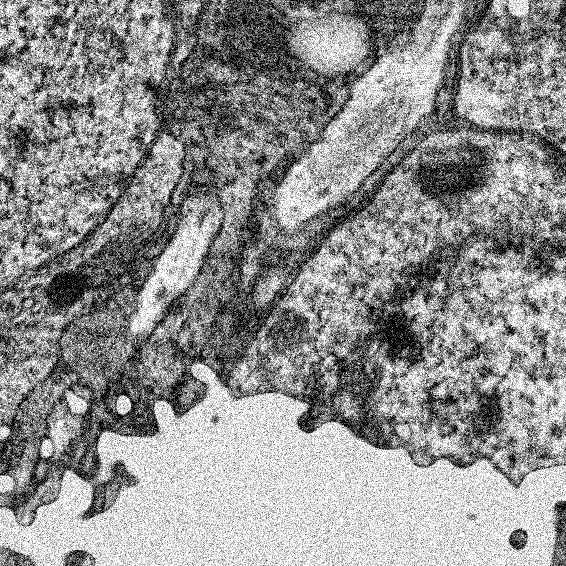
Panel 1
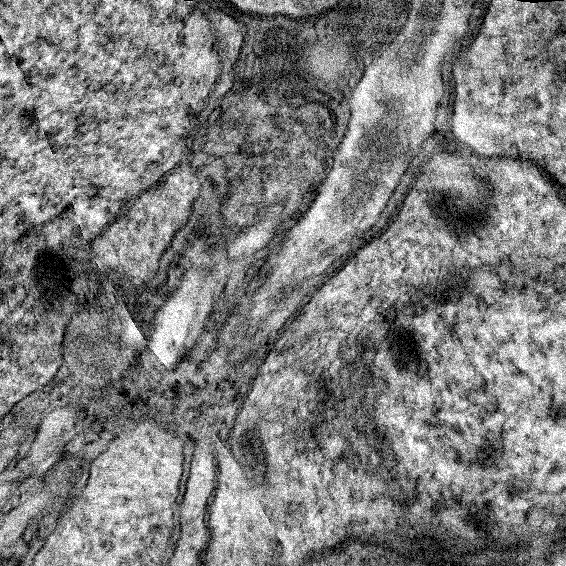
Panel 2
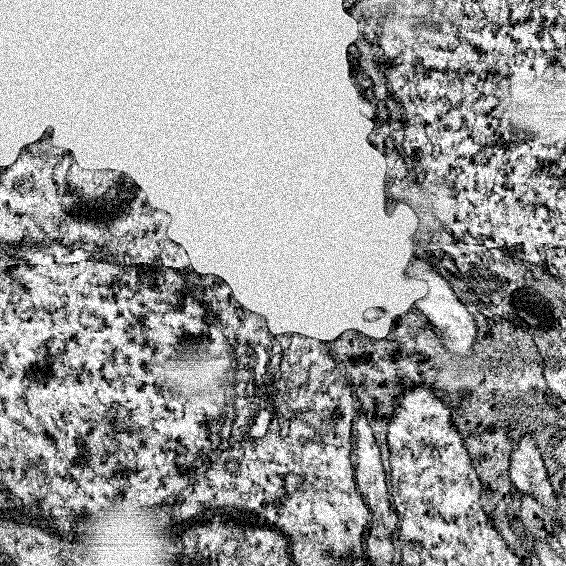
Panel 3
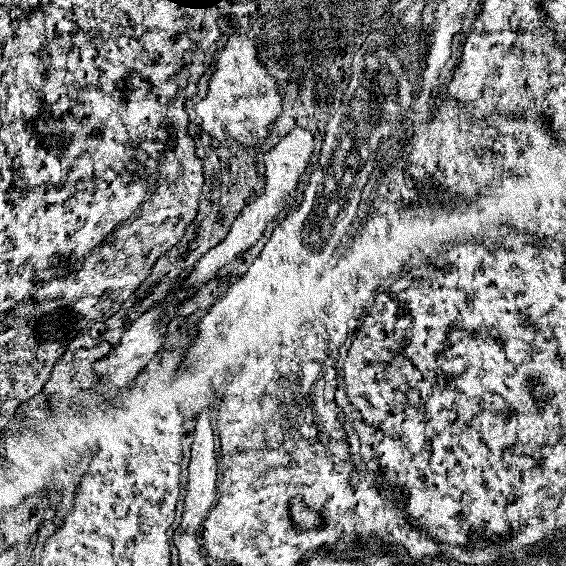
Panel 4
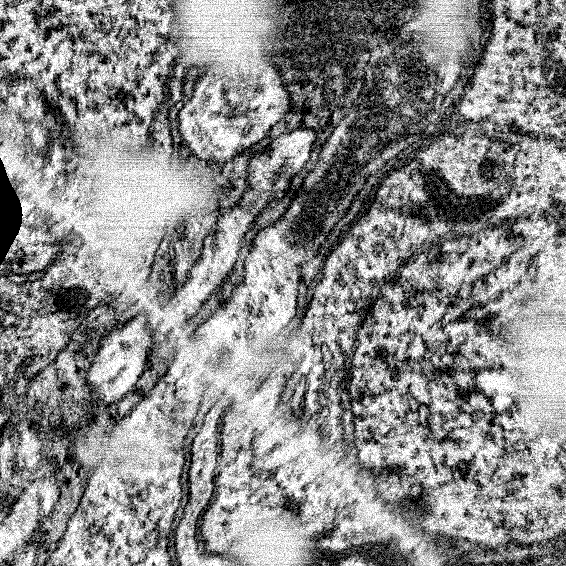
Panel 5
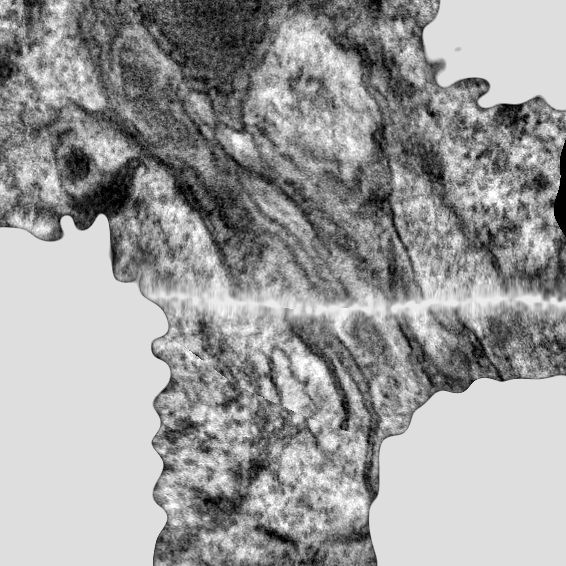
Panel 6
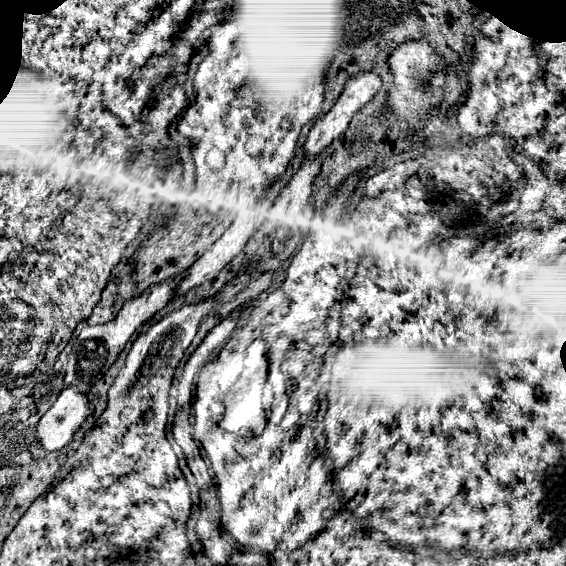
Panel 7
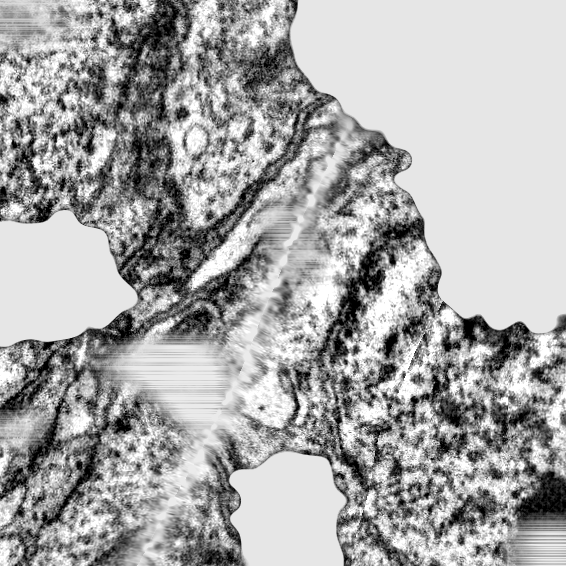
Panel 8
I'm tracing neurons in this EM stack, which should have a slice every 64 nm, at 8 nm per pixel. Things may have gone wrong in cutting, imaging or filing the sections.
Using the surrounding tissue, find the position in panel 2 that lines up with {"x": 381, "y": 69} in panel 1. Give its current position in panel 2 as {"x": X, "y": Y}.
{"x": 369, "y": 81}

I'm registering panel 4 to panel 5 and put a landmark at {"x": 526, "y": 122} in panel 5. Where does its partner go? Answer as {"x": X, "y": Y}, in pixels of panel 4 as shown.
{"x": 514, "y": 99}

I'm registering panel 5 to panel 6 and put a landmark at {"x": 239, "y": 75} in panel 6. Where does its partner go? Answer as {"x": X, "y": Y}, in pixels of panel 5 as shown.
{"x": 308, "y": 66}

